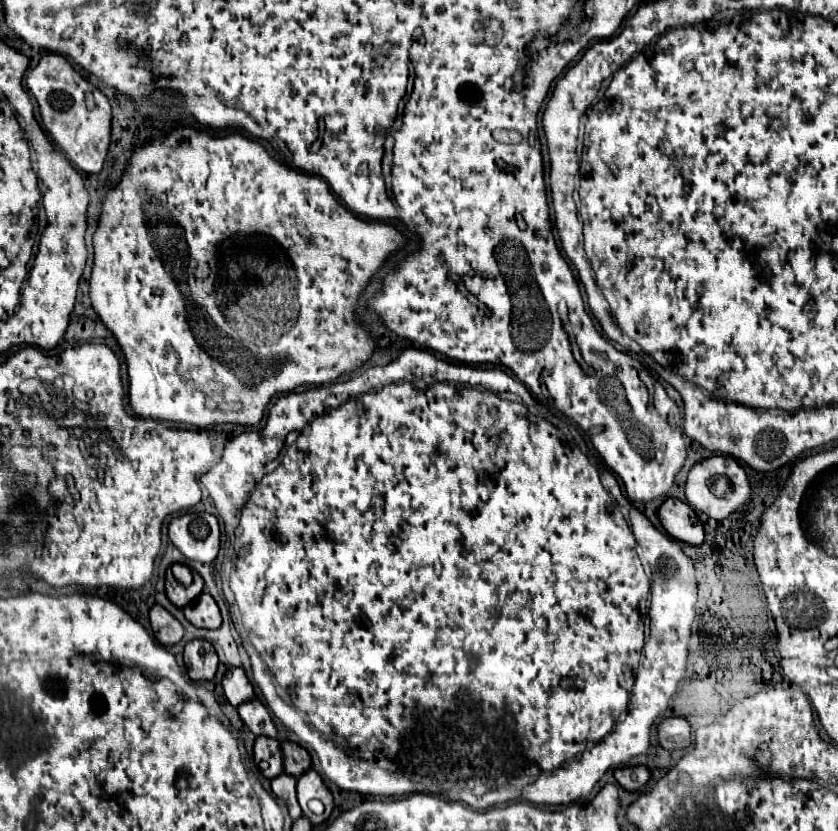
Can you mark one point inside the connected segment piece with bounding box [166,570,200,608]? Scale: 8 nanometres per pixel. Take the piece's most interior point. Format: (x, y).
(176, 594)

